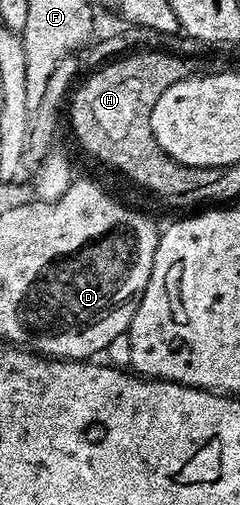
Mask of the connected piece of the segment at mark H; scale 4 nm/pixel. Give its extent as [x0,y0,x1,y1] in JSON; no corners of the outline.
[71,50,193,198]

